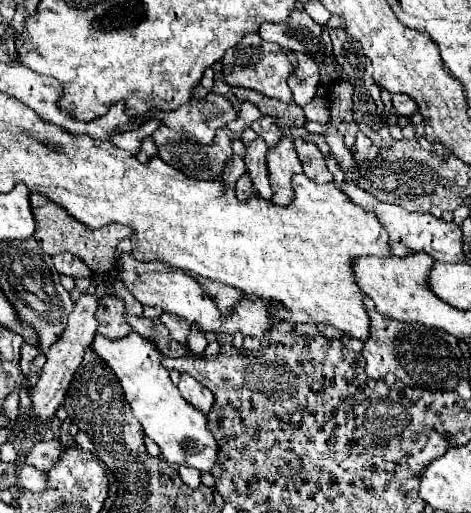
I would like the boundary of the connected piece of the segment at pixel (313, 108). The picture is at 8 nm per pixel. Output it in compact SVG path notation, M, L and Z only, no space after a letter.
M315 97L309 105L303 107L305 117L309 121L319 121L319 123L329 123L331 115L329 115L329 101L325 97Z

